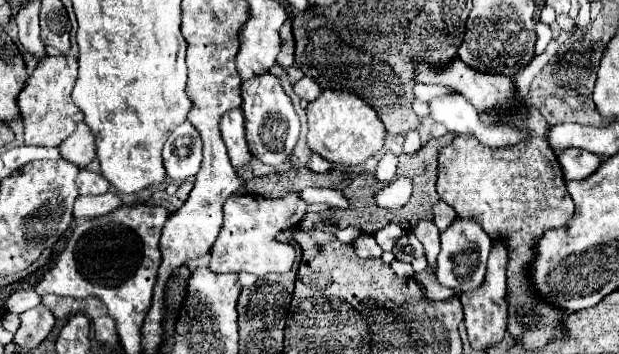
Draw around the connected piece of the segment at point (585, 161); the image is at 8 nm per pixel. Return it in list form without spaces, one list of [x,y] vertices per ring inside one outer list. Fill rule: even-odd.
[[[566,149],[566,153],[562,153],[562,157],[558,157],[558,161],[562,165],[566,181],[590,177],[602,163],[602,159],[598,155],[586,153],[582,149]]]

